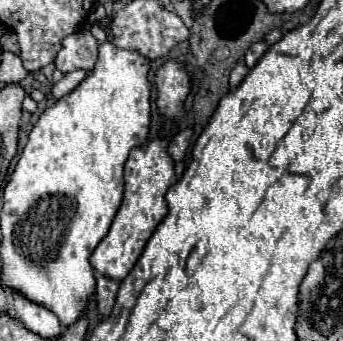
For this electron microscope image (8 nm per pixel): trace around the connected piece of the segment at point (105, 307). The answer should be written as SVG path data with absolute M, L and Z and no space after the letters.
M97 277L97 291L95 291L95 299L97 299L97 309L103 317L111 315L113 303L115 303L115 295L117 295L119 283L107 277Z

